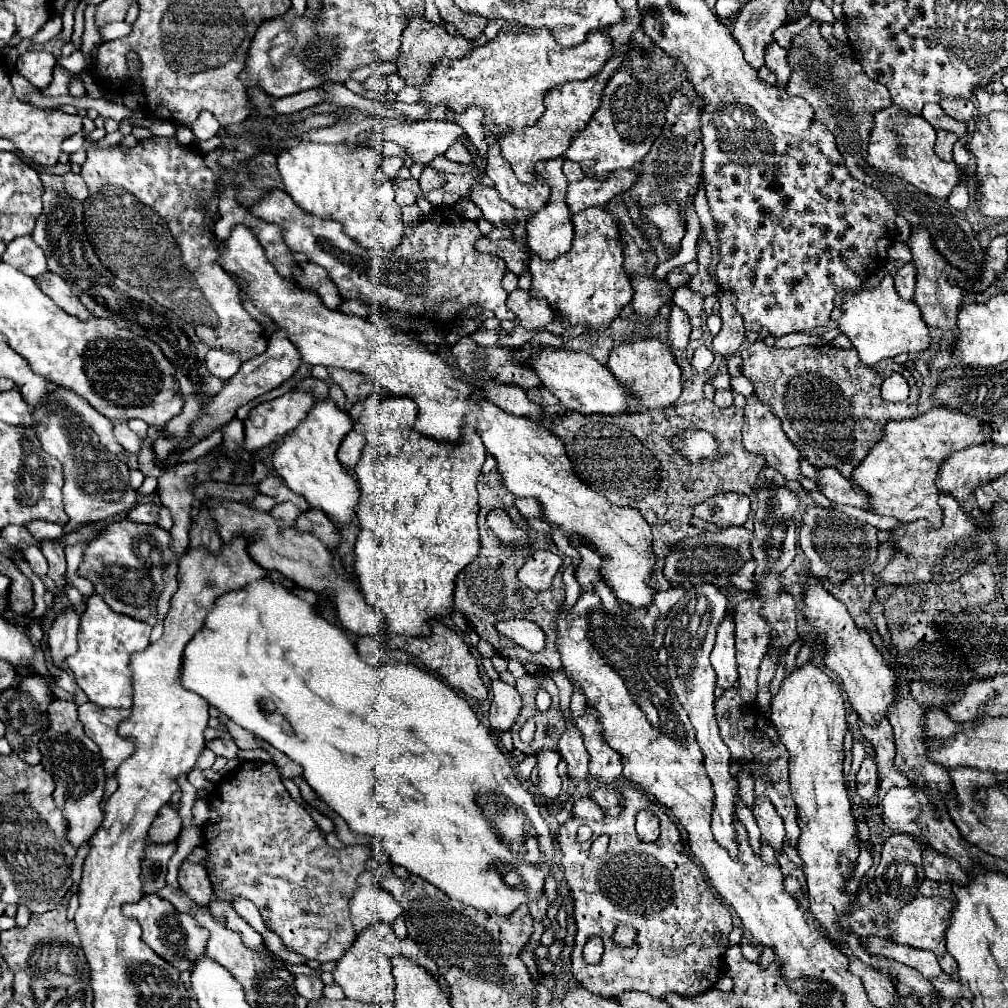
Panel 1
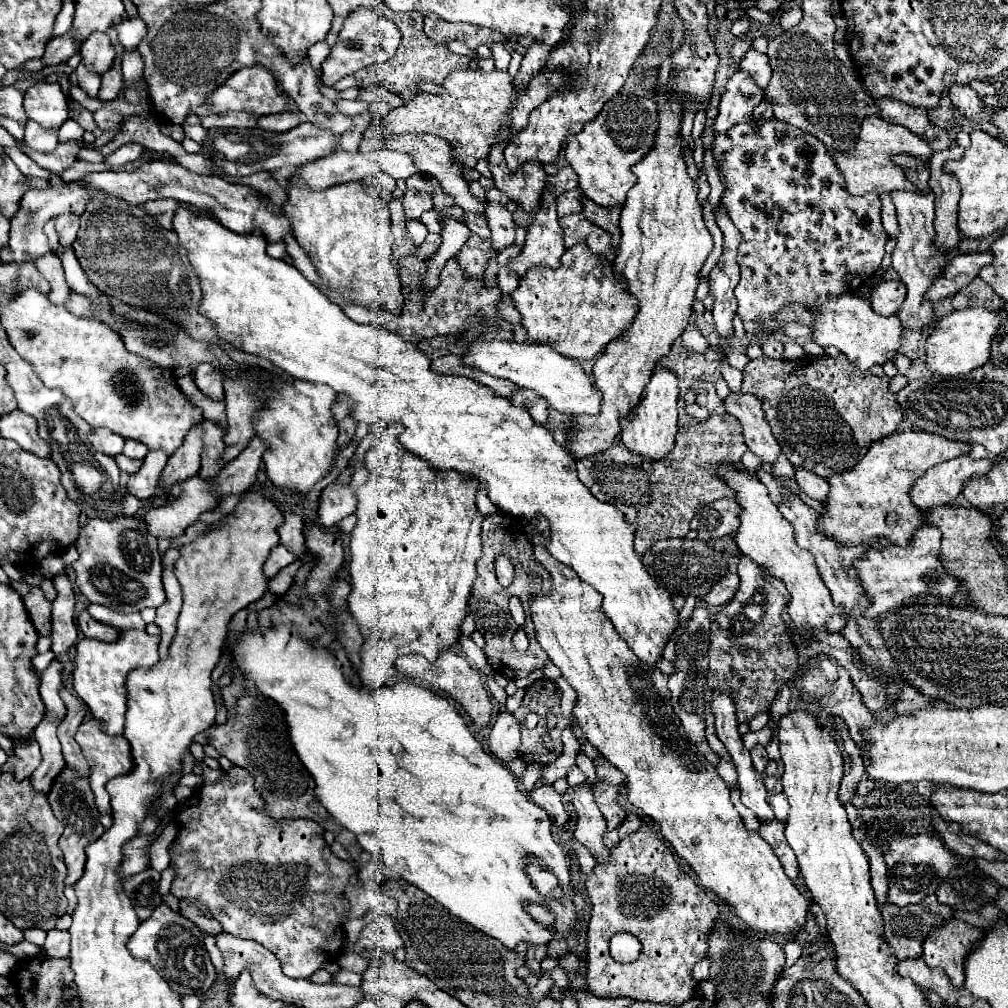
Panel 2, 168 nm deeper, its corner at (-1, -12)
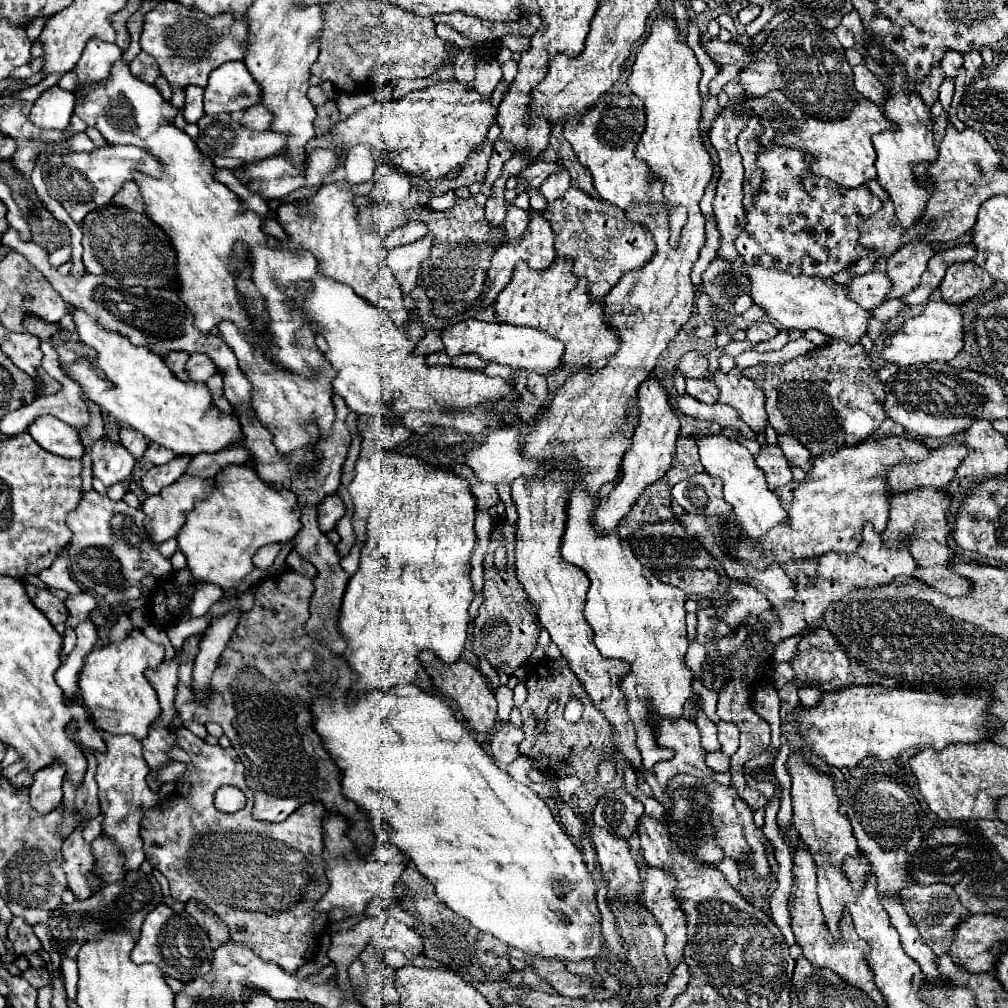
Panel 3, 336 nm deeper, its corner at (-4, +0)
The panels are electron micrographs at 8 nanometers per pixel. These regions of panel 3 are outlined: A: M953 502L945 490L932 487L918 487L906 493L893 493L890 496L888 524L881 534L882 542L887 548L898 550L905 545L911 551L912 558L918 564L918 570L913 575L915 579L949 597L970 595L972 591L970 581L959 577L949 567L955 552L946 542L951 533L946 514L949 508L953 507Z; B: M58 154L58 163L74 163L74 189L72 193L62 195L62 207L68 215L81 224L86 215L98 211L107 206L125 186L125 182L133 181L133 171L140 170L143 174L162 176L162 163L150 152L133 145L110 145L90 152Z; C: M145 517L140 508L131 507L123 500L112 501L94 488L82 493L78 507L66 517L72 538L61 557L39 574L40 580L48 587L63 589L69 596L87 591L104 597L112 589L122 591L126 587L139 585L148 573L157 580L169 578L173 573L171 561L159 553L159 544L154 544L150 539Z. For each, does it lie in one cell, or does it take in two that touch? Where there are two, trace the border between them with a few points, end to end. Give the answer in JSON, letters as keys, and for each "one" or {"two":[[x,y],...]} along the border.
{"A":"one","B":"one","C":{"two":[[67,546],[68,571],[84,590]]}}

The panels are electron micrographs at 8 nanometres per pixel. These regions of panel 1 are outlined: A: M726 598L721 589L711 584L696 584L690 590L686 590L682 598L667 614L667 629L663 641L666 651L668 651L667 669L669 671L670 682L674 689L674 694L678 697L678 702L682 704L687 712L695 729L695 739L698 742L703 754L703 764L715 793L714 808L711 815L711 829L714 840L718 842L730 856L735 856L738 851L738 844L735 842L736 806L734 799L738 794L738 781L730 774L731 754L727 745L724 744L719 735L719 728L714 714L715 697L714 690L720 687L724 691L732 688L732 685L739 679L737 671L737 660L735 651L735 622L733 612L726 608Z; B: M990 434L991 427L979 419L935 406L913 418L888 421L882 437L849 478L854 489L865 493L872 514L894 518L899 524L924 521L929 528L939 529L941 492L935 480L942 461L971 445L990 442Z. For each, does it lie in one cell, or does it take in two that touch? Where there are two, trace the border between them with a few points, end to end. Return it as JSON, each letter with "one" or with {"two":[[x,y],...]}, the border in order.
{"A":{"two":[[728,609],[717,626],[714,644],[710,653],[715,687]]},"B":"one"}

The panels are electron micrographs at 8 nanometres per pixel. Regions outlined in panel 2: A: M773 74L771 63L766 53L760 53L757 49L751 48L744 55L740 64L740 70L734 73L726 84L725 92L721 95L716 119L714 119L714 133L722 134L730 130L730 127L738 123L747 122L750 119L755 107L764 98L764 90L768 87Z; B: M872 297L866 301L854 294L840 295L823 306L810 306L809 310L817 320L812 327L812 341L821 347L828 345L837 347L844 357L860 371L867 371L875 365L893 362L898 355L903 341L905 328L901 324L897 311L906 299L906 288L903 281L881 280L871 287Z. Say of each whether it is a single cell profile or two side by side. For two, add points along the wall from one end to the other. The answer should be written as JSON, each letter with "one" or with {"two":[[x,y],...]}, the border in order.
{"A":{"two":[[739,70],[745,71],[763,90]]},"B":{"two":[[870,300],[871,307],[878,314],[895,316]]}}

